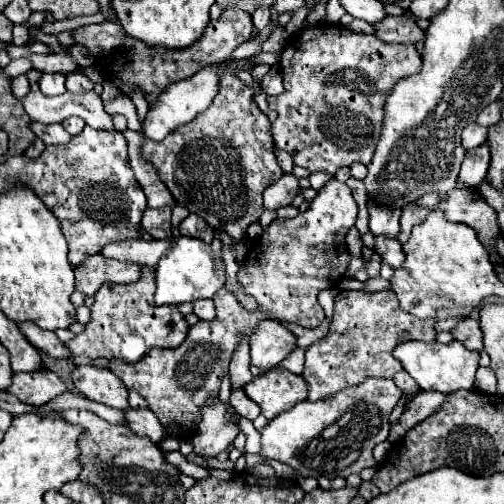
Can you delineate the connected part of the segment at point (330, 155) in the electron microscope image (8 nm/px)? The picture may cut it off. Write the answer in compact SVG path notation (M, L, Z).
M319 24L295 34L281 52L281 76L285 92L267 96L269 108L277 114L271 132L275 146L293 156L297 166L311 172L323 170L335 174L341 166L353 162L369 164L383 130L383 104L393 84L403 76L413 76L421 68L421 58L413 44L387 44L377 36L357 34L343 24Z

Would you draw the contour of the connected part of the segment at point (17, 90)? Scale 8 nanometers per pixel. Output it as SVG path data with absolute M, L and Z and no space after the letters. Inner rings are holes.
M17 76L11 80L11 90L13 90L13 96L21 100L21 96L25 96L31 88L29 88L29 80L27 76Z

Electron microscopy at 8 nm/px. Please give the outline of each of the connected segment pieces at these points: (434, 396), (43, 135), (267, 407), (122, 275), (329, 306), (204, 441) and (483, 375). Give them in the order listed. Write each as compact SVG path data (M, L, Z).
M419 392L409 406L405 408L405 412L401 414L401 418L391 424L391 432L387 436L387 440L393 444L397 440L401 440L405 436L407 430L411 430L415 424L419 424L421 420L425 420L429 414L433 414L441 402L445 402L445 396L439 392Z
M33 122L33 132L45 142L45 144L65 144L67 132L63 130L61 124L41 124Z
M275 368L253 378L245 386L245 394L259 404L261 414L267 420L273 420L297 402L307 400L307 382L297 374Z
M95 254L95 256L87 258L83 266L75 268L75 276L77 276L77 284L75 286L79 290L83 290L85 296L95 294L101 288L101 284L105 284L105 282L127 284L127 282L139 280L139 276L141 276L139 264L107 260L101 254Z
M330 288L330 289L322 290L318 294L318 302L321 306L324 306L324 312L328 318L332 318L333 307L334 307L334 298L341 291L342 290Z
M215 400L213 406L203 408L203 420L199 424L199 432L193 438L193 454L215 458L219 452L229 448L233 438L239 434L239 428L223 418L227 412L229 410L225 410L225 404L219 400Z
M479 368L477 370L477 380L475 380L475 388L485 392L485 394L495 394L497 388L497 378L491 372L491 368Z

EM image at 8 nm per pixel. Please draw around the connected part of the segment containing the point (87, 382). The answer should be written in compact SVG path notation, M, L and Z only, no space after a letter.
M77 366L73 370L73 384L89 400L95 400L119 410L129 408L129 402L127 402L129 392L109 368Z

